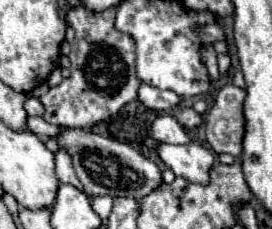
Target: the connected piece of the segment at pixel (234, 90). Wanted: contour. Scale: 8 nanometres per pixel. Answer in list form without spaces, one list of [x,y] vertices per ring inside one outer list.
[[[225,85],[213,107],[207,111],[207,141],[217,153],[229,153],[239,157],[243,153],[243,135],[245,135],[245,115],[243,101],[245,89],[235,85]]]

